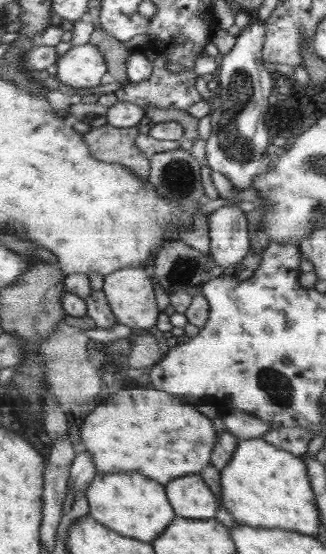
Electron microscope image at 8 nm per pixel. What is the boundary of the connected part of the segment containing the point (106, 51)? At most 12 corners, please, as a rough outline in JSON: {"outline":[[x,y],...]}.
{"outline":[[94,30],[89,42],[98,47],[108,63],[102,85],[126,77],[131,53],[106,30]]}

